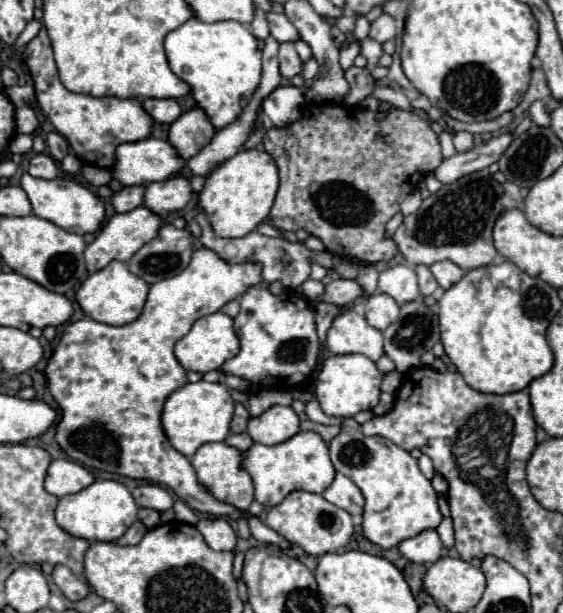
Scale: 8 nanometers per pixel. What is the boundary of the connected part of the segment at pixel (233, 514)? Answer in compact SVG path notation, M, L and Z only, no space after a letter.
M198 248L188 268L150 286L144 310L134 322L118 328L96 320L72 322L64 330L46 366L46 378L62 410L62 420L56 426L56 442L70 458L88 468L168 486L192 510L232 520L246 518L258 542L288 550L292 544L268 528L258 516L248 516L236 510L236 506L216 500L212 492L198 482L194 466L168 442L162 428L166 398L188 382L186 370L174 356L174 344L188 334L196 320L218 312L224 304L240 298L244 290L260 282L260 262L230 264L214 250Z

